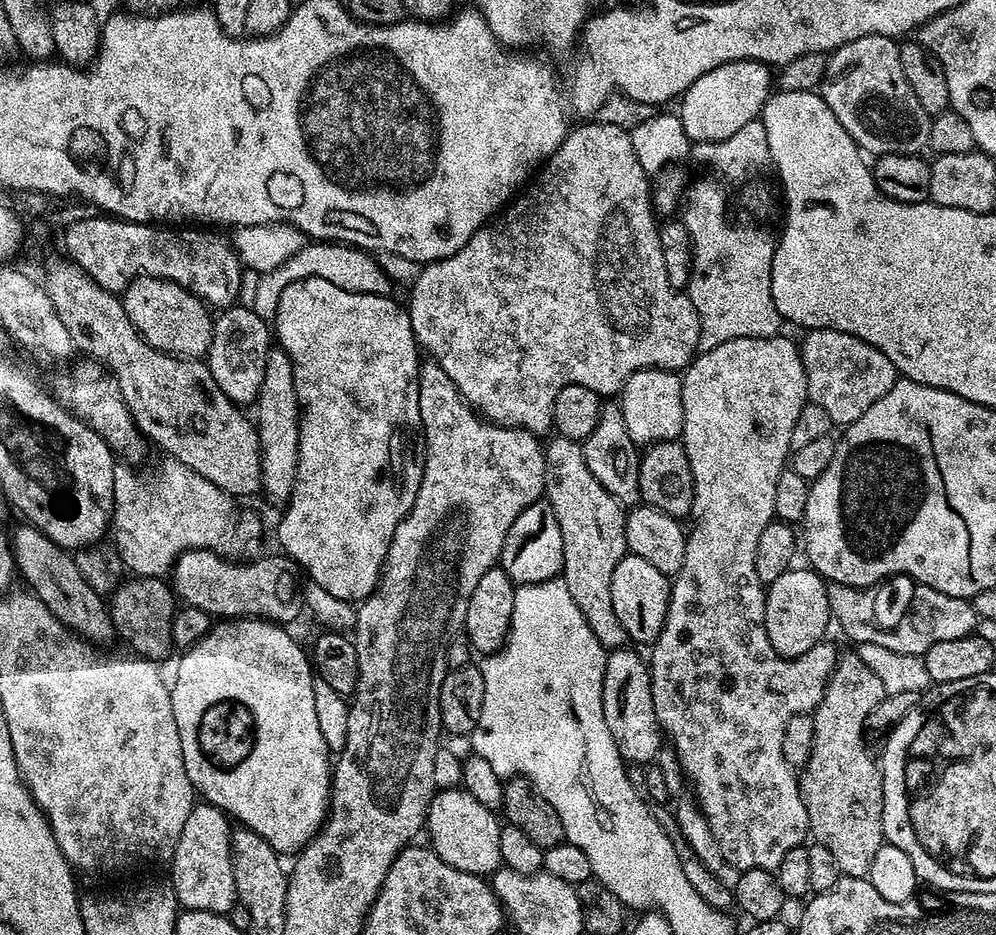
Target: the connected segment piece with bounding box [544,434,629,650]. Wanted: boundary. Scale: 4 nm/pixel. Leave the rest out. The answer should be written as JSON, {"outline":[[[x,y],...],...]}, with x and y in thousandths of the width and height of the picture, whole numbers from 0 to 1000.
{"outline":[[[561,464],[549,472],[546,481],[546,530],[560,554],[566,581],[566,610],[564,618],[572,631],[580,652],[588,661],[588,670],[596,674],[596,682],[608,695],[626,693],[632,688],[620,657],[616,657],[616,644],[612,640],[614,611],[631,590],[629,584],[628,544],[592,507],[588,498],[588,486],[583,472],[573,471]]]}

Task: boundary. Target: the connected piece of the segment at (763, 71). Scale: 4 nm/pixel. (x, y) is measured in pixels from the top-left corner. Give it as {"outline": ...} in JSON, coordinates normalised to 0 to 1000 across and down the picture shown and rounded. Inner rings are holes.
{"outline":[[[738,64],[729,66],[701,83],[687,97],[687,102],[682,104],[681,123],[685,130],[685,139],[689,139],[692,151],[695,152],[714,152],[716,150],[728,150],[733,148],[744,135],[749,135],[749,130],[760,127],[767,119],[767,110],[777,94],[777,81],[771,77],[772,70],[763,68],[760,64]]]}

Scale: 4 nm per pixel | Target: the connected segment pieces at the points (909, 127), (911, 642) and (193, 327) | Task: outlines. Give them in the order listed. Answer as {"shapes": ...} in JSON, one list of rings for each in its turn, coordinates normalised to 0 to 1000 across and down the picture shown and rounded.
{"shapes":[[[[866,39],[847,47],[830,61],[826,89],[821,97],[827,104],[837,126],[863,155],[868,164],[927,164],[932,158],[936,125],[926,118],[926,109],[914,96],[906,76],[904,47],[895,39]]],[[[897,616],[874,629],[854,629],[848,625],[831,625],[831,648],[833,659],[836,664],[843,666],[843,672],[856,684],[859,691],[865,689],[877,689],[878,691],[890,691],[890,695],[902,695],[902,699],[914,699],[915,702],[927,702],[934,695],[934,691],[938,691],[938,687],[954,687],[958,682],[970,682],[977,679],[981,675],[982,660],[975,641],[966,637],[955,637],[954,635],[946,635],[942,631],[938,631],[929,625],[923,625],[921,620],[916,620],[912,616]]],[[[141,295],[129,303],[122,313],[122,322],[131,344],[151,370],[180,383],[208,382],[213,360],[214,335],[210,326],[182,304],[174,299],[160,299],[158,295]]]]}

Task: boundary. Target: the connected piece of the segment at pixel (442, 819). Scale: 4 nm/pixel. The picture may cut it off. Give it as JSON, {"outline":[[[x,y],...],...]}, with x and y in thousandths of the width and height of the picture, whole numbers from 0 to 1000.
{"outline":[[[457,841],[439,846],[430,863],[428,878],[428,894],[430,890],[431,896],[434,897],[432,899],[434,910],[440,913],[440,918],[444,918],[444,922],[456,926],[456,930],[464,930],[468,935],[476,935],[483,939],[493,938],[494,934],[503,927],[500,896],[504,881],[500,873],[498,878],[498,873],[499,870],[495,865],[484,862],[484,858],[480,858],[476,849],[466,846],[465,842]]]}

